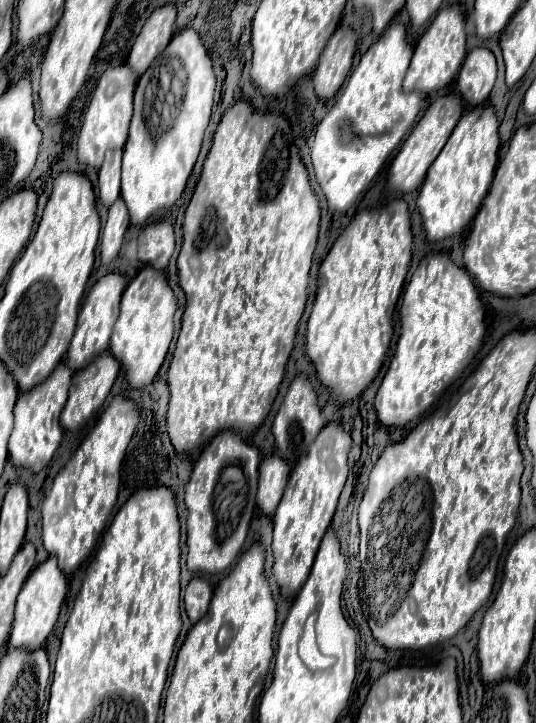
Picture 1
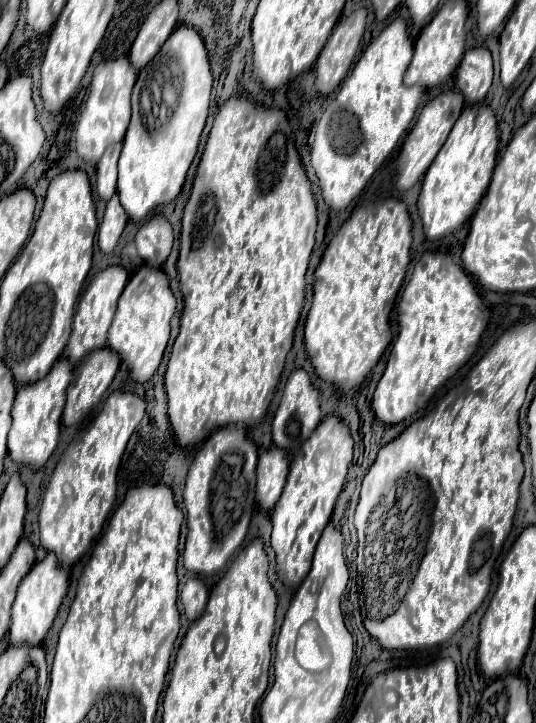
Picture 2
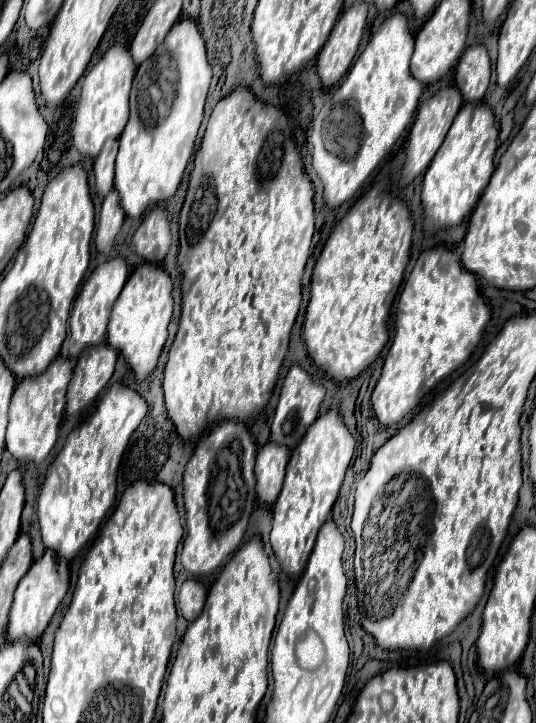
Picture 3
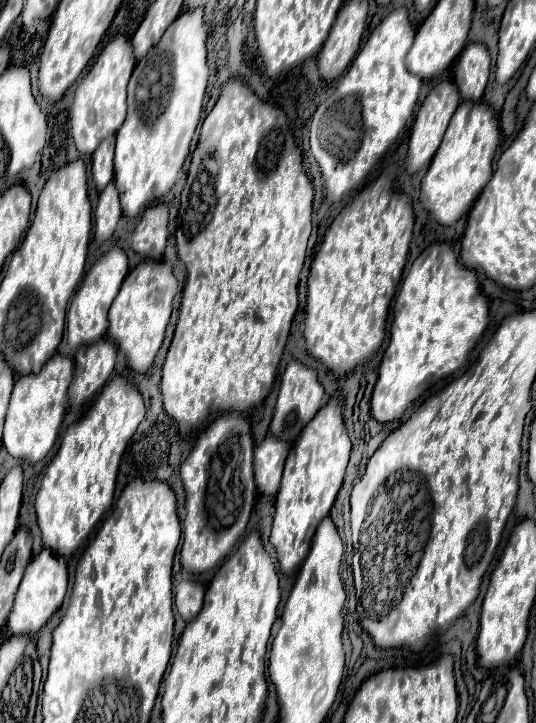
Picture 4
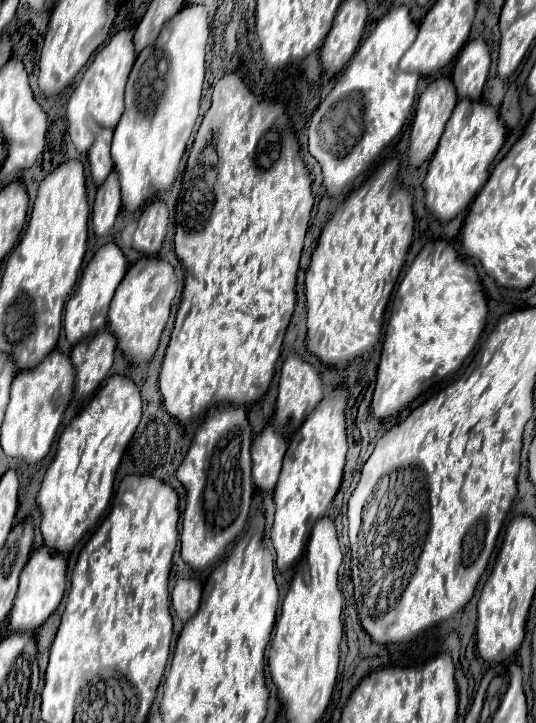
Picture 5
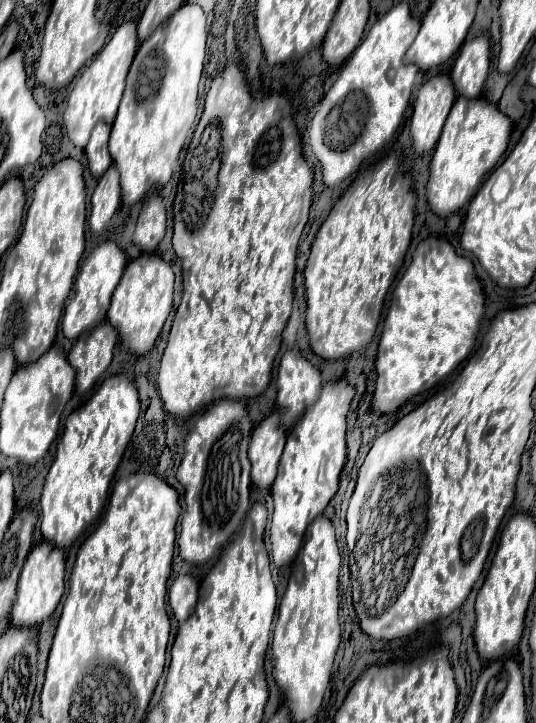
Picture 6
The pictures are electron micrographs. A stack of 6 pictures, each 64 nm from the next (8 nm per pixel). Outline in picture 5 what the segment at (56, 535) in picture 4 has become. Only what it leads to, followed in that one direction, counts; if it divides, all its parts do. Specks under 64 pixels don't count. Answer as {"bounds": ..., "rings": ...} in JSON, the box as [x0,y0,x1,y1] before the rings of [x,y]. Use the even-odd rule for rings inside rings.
{"bounds":[36,376,142,554],"rings":[[[110,376],[90,404],[64,428],[56,458],[44,474],[36,498],[42,510],[40,530],[48,548],[68,554],[74,544],[98,524],[110,504],[116,468],[132,440],[140,416],[142,400],[136,384],[126,376]]]}

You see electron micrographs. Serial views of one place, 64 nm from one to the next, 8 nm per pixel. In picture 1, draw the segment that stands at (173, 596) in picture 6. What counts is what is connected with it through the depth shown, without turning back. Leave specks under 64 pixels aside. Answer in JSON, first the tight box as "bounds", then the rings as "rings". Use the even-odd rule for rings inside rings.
{"bounds":[184,578,212,624],"rings":[[[192,578],[188,582],[188,586],[184,590],[184,608],[186,608],[186,614],[192,624],[198,622],[206,614],[210,598],[212,598],[212,588],[206,580]]]}

